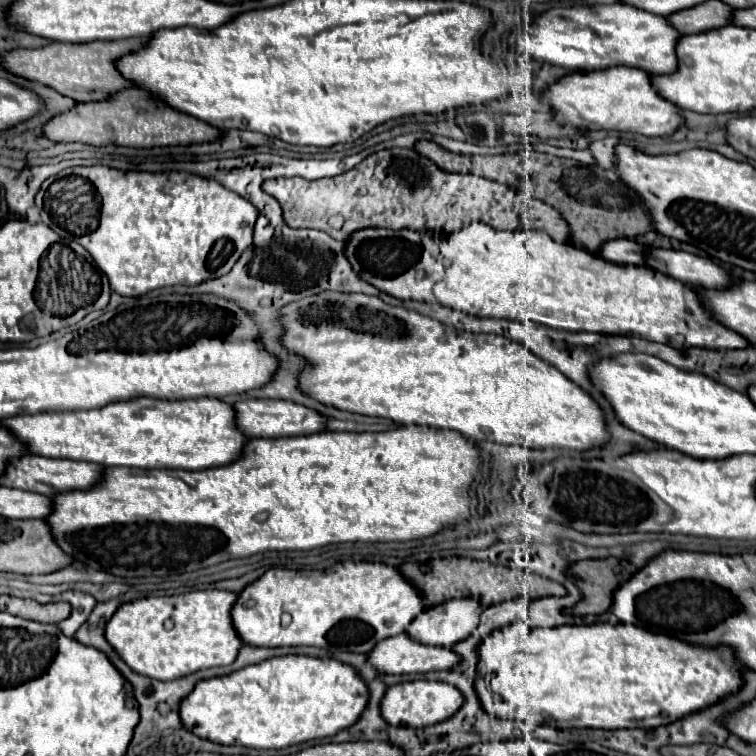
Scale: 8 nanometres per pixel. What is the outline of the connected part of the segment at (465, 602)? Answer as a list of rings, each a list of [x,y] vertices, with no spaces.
[[[459,598],[459,600],[449,600],[445,604],[439,606],[431,606],[427,610],[423,610],[409,626],[407,632],[411,636],[417,636],[417,640],[421,640],[421,644],[437,644],[437,646],[451,646],[457,644],[461,640],[465,640],[467,636],[471,636],[485,618],[485,610],[487,606],[483,606],[477,598]]]

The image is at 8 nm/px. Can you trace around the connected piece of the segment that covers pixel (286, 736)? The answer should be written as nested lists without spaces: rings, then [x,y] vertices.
[[[281,656],[245,666],[227,676],[197,682],[195,690],[181,702],[181,720],[193,734],[217,744],[235,744],[247,748],[287,748],[307,740],[335,736],[353,726],[369,702],[369,688],[357,670],[335,658],[315,656]]]

